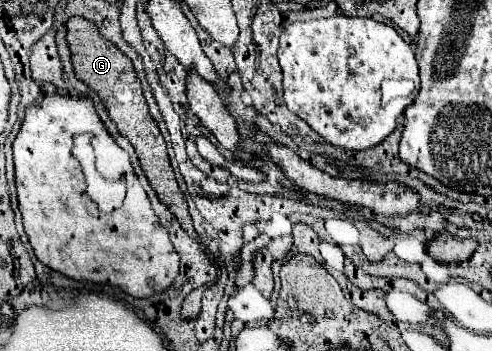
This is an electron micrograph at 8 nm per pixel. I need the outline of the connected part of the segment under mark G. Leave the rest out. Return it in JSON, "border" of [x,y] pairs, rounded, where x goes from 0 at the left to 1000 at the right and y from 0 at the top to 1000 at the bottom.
{"border":[[[140,51],[140,63],[136,63],[136,120],[140,120],[140,137],[144,137],[152,211],[185,256],[193,256],[201,268],[213,308],[222,313],[226,342],[238,353],[242,376],[266,399],[266,410],[270,410],[270,422],[283,444],[287,479],[291,479],[307,536],[315,541],[319,564],[360,615],[372,655],[388,678],[404,684],[404,672],[392,650],[388,615],[384,615],[384,587],[372,564],[372,547],[360,530],[360,513],[356,513],[356,496],[352,496],[352,479],[348,479],[348,462],[343,462],[343,444],[339,444],[339,416],[335,416],[331,382],[327,382],[319,348],[303,325],[303,302],[291,279],[291,251],[287,251],[287,234],[278,228],[266,165],[254,160],[246,142],[238,142],[234,125],[213,114],[209,97],[201,97],[197,74],[189,63],[177,63],[173,51]]]}

